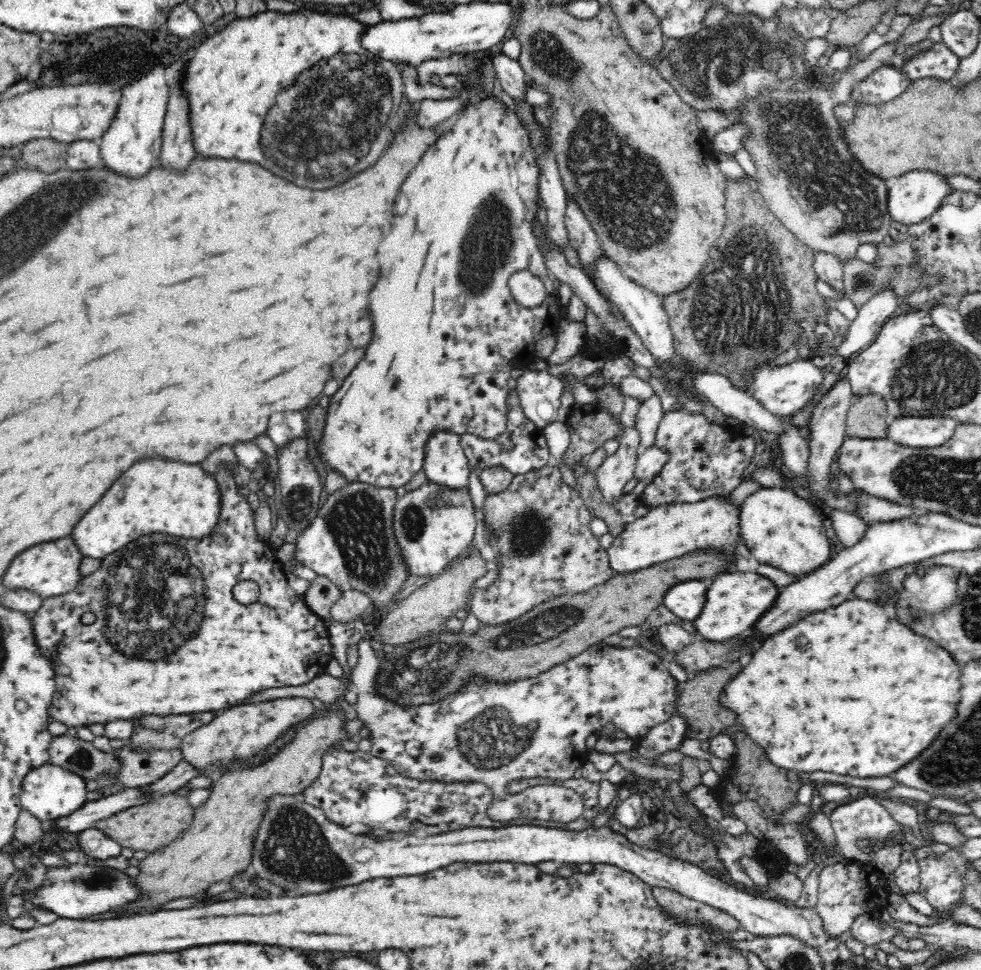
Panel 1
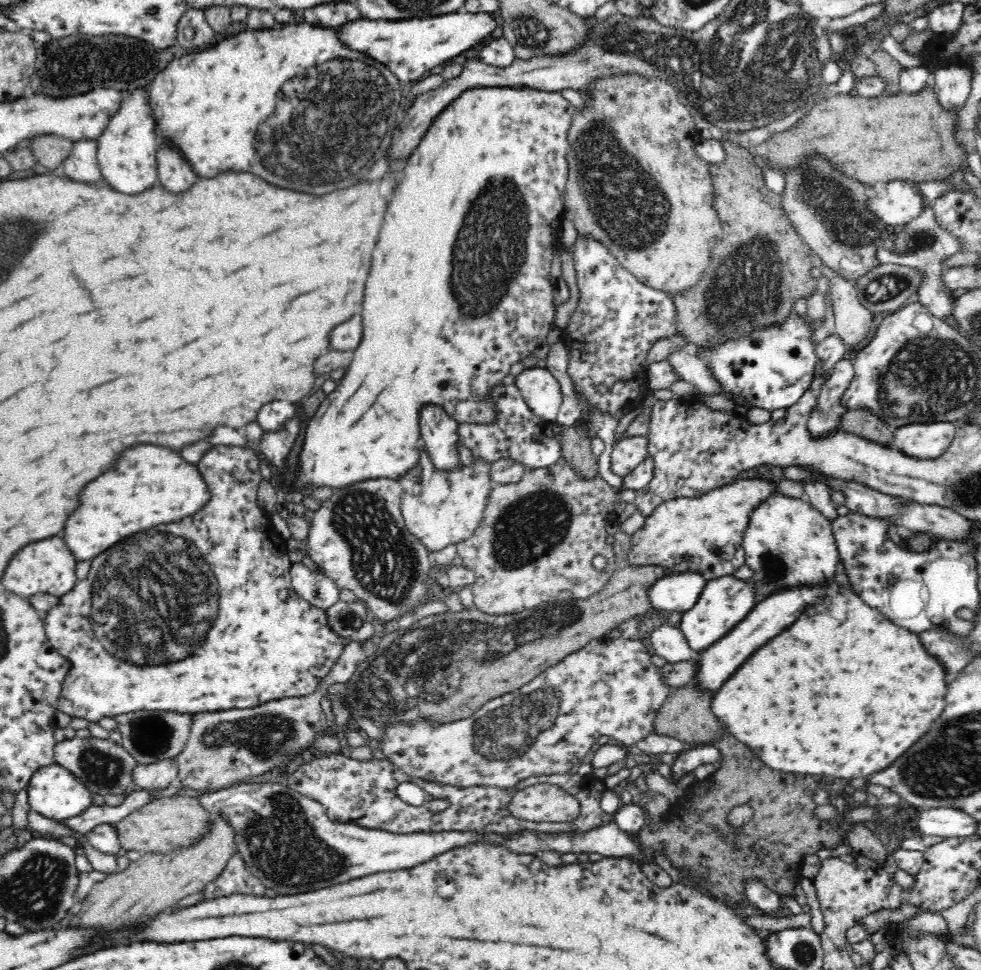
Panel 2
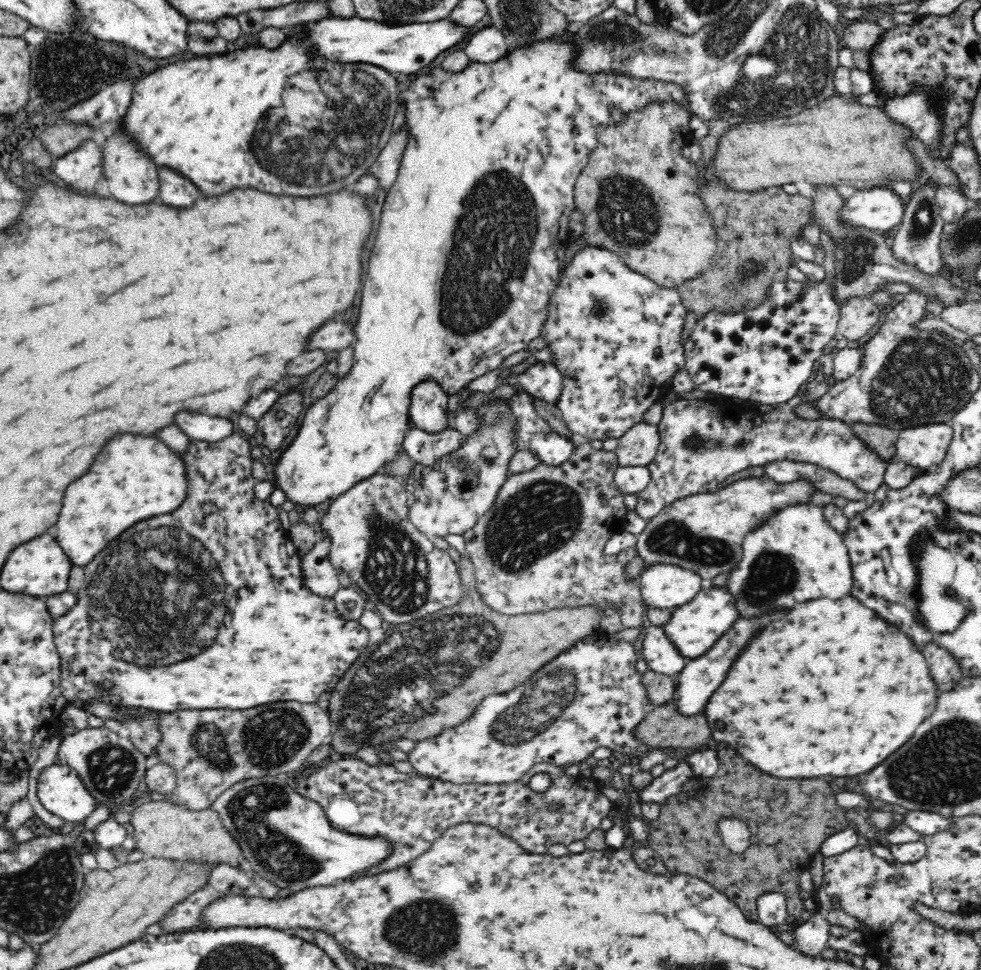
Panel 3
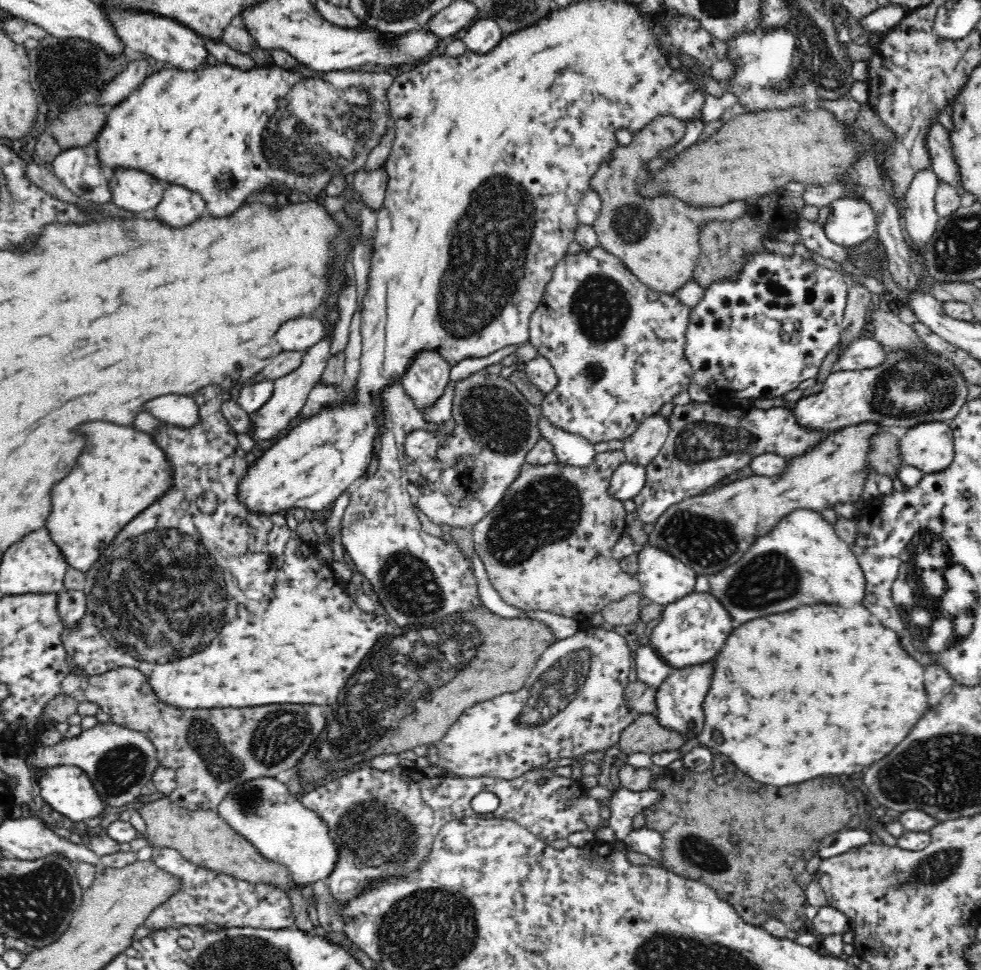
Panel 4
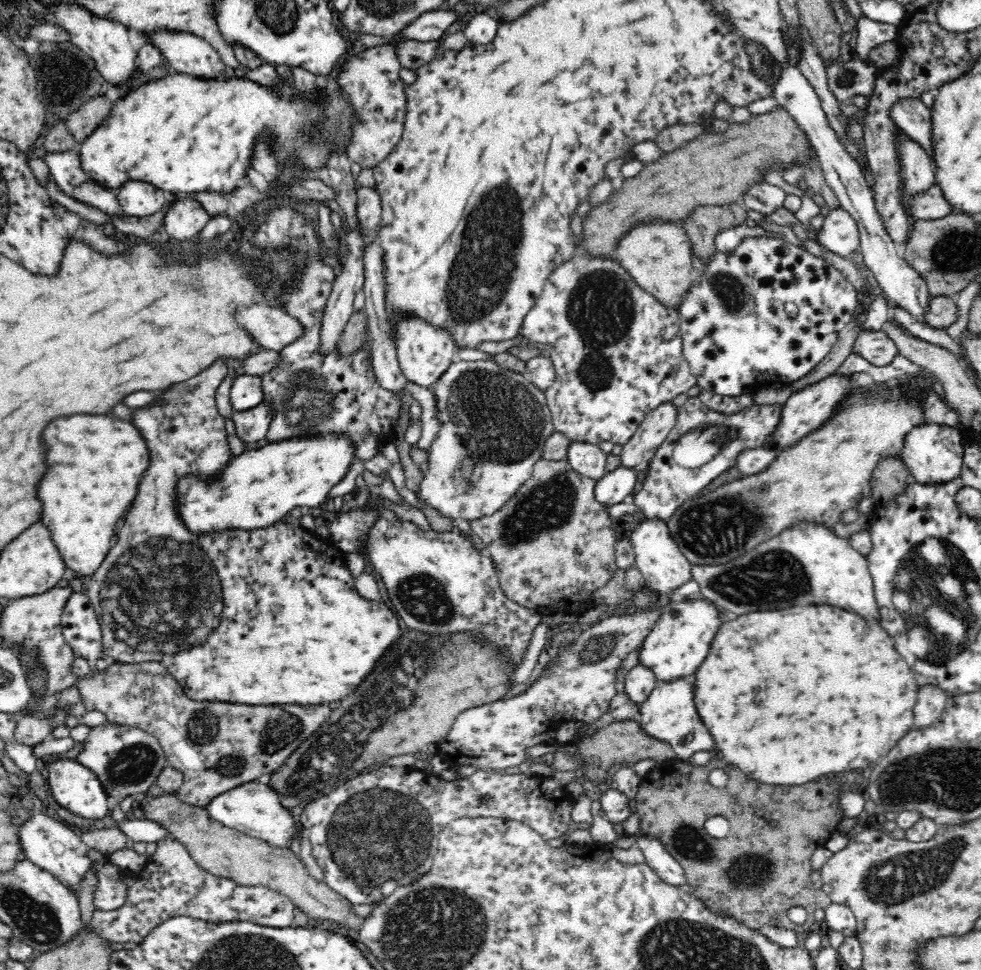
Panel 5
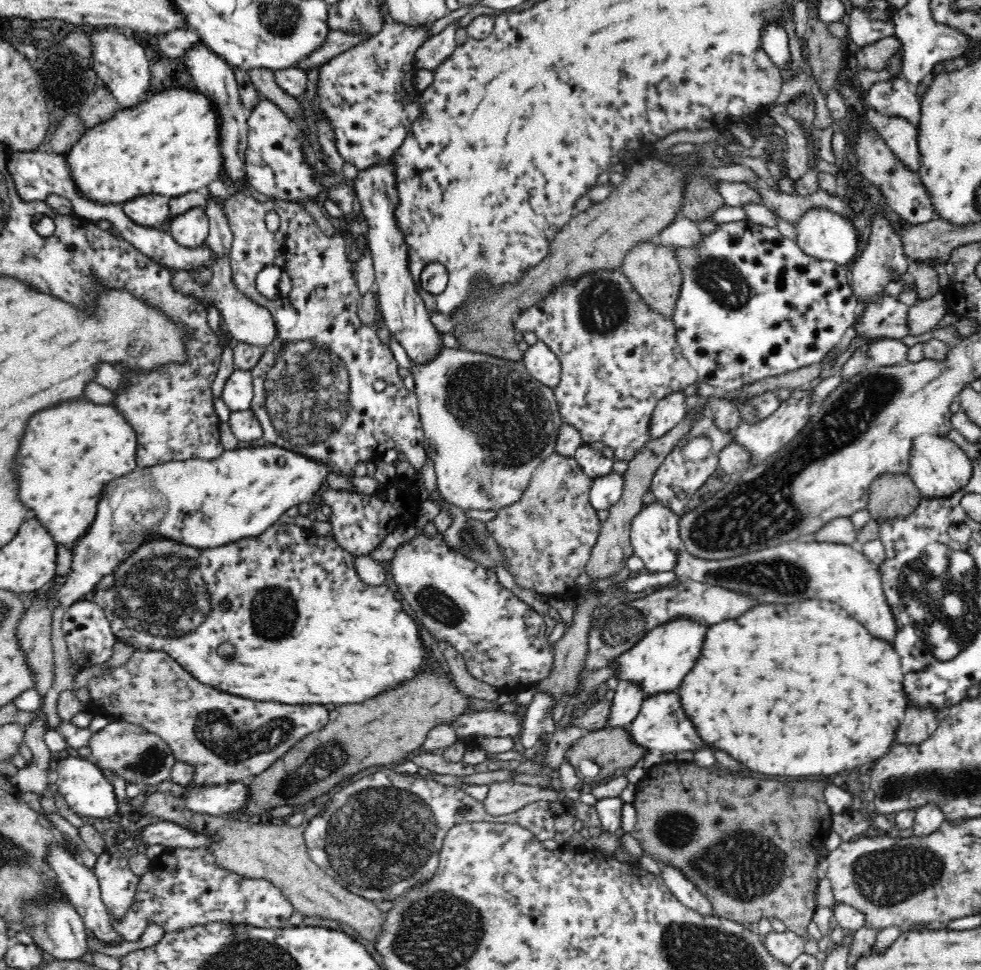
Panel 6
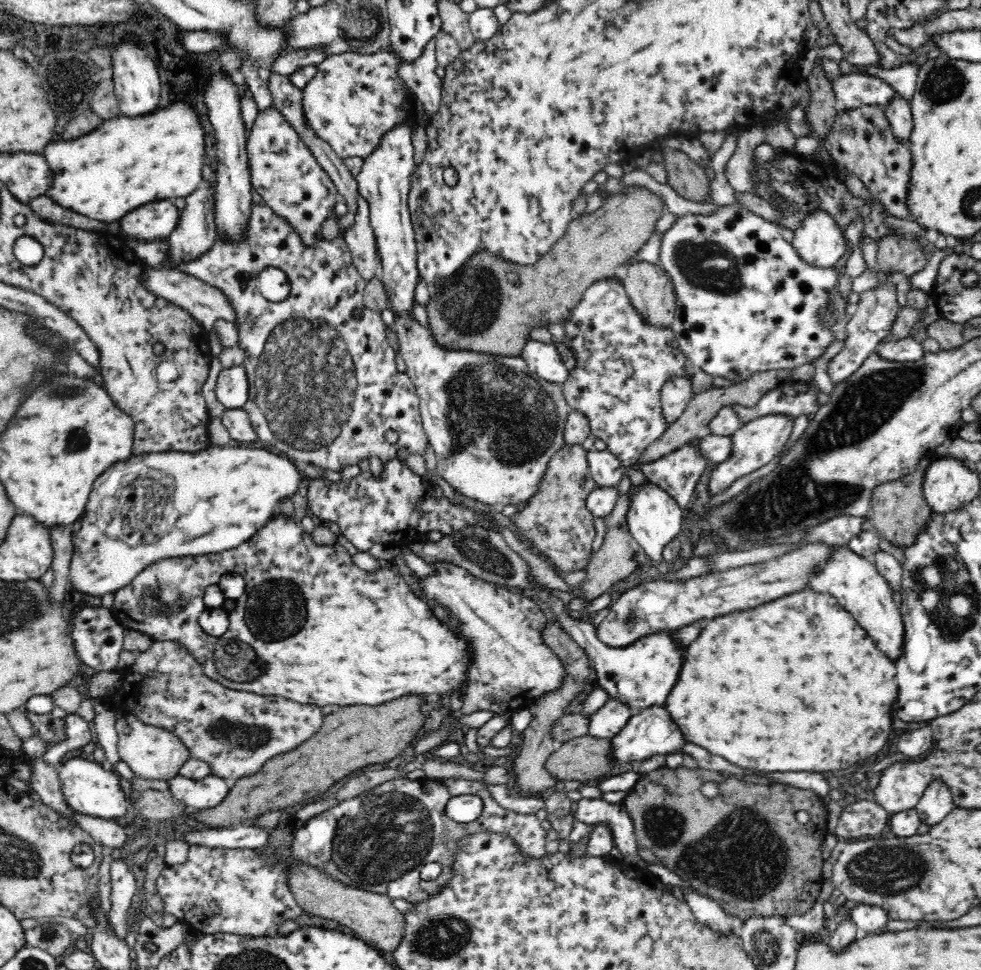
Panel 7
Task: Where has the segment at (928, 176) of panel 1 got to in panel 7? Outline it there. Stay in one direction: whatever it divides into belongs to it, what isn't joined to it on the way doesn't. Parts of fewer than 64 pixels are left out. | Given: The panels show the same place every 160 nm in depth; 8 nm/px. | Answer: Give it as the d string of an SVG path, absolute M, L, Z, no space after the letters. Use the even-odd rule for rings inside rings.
M824 209L810 212L801 221L791 243L804 262L822 268L834 267L848 250L844 232Z

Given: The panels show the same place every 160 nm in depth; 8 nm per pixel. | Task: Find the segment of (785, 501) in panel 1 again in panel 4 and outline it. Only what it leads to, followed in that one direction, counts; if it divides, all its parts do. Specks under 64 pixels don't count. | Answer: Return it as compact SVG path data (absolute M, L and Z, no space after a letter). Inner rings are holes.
M808 508L796 509L784 516L770 534L754 540L754 544L736 564L709 575L709 582L710 592L718 597L733 620L738 620L742 624L760 616L794 610L802 604L858 604L862 602L866 588L864 573L856 555L852 553L851 545L837 535L834 525L826 521L819 511Z

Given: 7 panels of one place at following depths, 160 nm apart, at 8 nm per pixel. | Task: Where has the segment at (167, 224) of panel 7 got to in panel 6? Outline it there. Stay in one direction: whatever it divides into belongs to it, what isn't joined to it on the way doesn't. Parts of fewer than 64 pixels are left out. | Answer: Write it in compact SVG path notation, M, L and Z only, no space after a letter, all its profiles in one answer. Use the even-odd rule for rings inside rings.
M136 196L126 206L124 212L131 220L144 227L154 227L163 224L168 218L169 198L164 196Z

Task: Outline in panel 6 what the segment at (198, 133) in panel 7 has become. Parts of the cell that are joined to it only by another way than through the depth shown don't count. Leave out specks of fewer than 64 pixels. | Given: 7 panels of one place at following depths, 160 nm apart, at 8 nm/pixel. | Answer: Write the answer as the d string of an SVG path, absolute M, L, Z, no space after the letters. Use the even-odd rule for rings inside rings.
M183 86L166 88L164 92L155 93L140 102L140 104L134 104L134 106L128 108L120 107L110 120L89 128L66 155L78 191L82 191L82 196L86 197L86 199L100 202L100 204L124 204L124 202L130 200L130 198L136 198L136 196L140 196L140 194L150 194L150 192L154 192L154 190L156 190L156 194L162 194L162 196L168 198L206 190L210 184L220 180L222 170L226 171L226 159L223 158L221 151L221 120L219 119L217 108L215 108L213 100L209 96L202 94L199 89L186 88Z

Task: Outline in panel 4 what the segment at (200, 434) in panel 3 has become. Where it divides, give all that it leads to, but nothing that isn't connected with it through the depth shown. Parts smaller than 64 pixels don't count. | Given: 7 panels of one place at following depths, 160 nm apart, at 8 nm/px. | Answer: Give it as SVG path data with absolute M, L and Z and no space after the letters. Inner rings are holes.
M160 396L146 404L146 410L166 425L192 428L200 422L198 405L190 396Z

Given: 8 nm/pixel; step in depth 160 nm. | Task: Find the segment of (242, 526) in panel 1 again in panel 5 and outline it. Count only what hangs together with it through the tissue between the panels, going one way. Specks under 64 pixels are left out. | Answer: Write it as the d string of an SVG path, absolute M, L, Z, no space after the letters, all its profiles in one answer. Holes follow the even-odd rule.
M218 360L218 362L214 362L208 370L202 371L200 376L192 378L190 382L186 380L186 384L180 384L180 386L174 386L174 388L166 390L161 396L161 401L152 406L152 408L144 408L144 410L136 410L136 412L134 412L134 426L140 430L150 451L150 466L144 471L144 474L140 479L138 496L136 496L136 500L134 500L134 508L130 508L130 510L128 510L129 513L124 516L124 522L120 522L120 528L117 530L116 545L111 547L108 554L106 554L106 558L104 558L102 564L100 564L98 570L96 570L94 574L88 575L87 577L78 574L76 580L74 580L73 590L79 591L80 593L84 592L86 596L90 597L90 603L92 603L92 607L94 607L94 612L100 619L103 659L107 660L109 663L142 664L142 662L156 662L165 664L166 671L178 682L178 684L180 684L180 687L184 691L184 695L191 700L208 700L208 702L240 702L240 704L250 704L250 706L254 706L254 704L302 704L302 706L304 706L304 704L328 704L328 702L334 702L334 700L340 700L340 698L348 696L348 694L350 694L350 692L352 692L352 690L354 690L354 688L356 688L356 686L358 686L358 684L370 674L370 670L376 666L376 662L386 654L386 650L390 650L390 646L394 644L394 640L398 640L402 628L400 628L400 624L398 624L398 618L392 614L390 608L386 608L384 602L368 602L368 600L362 600L362 598L358 596L358 592L354 590L355 579L352 577L352 574L348 569L344 567L343 551L341 551L333 542L327 542L315 532L310 532L310 530L306 530L301 526L293 526L291 523L282 523L281 521L278 521L276 524L268 526L268 528L255 528L254 530L248 530L247 528L222 528L222 530L216 530L216 532L212 532L212 534L206 536L206 534L198 535L194 534L194 532L190 532L186 523L181 519L181 516L177 511L178 501L177 492L175 492L178 481L181 478L190 476L200 477L200 479L204 479L206 483L209 483L214 477L217 479L217 476L221 475L221 472L228 466L228 463L236 457L232 451L230 451L228 434L224 427L225 418L219 413L215 399L217 388L228 376L227 374L228 368L226 367L226 364L224 364L224 361Z

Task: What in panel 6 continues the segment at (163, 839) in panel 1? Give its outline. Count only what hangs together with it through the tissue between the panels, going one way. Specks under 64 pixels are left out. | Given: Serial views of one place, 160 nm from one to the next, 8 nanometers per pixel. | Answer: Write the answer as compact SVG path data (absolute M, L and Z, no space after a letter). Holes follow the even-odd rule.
M156 789L148 790L148 797L143 803L144 812L158 816L162 821L173 822L197 834L208 837L206 849L214 855L218 867L226 869L247 879L264 879L281 889L284 898L290 901L294 910L303 916L322 916L330 920L338 920L342 924L352 926L362 938L374 941L380 934L386 921L386 913L374 905L375 901L361 896L340 886L328 873L314 864L307 853L303 832L312 816L322 805L302 810L305 820L298 827L281 826L279 824L262 825L258 820L234 820L230 817L208 816L191 811L186 805L186 797L174 797Z

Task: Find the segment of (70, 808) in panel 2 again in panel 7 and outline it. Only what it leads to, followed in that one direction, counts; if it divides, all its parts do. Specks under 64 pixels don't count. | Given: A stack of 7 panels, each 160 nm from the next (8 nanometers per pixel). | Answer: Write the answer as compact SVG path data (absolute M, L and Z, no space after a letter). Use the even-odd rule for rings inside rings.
M73 757L59 765L59 780L64 799L69 806L88 816L106 819L122 818L126 814L126 794L120 787L120 776L96 761Z

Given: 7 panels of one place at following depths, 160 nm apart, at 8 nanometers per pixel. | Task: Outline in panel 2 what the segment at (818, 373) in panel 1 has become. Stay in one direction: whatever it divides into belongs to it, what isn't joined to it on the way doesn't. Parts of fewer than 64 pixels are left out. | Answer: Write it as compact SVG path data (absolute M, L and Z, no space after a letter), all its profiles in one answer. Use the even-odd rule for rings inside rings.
M789 316L781 325L752 331L739 339L728 339L715 347L696 349L699 356L708 362L707 365L712 369L723 390L744 396L752 407L764 408L770 412L777 411L796 404L814 380L814 369L818 362L815 348L810 342L810 334L814 332L814 327L810 328L804 322L806 317Z

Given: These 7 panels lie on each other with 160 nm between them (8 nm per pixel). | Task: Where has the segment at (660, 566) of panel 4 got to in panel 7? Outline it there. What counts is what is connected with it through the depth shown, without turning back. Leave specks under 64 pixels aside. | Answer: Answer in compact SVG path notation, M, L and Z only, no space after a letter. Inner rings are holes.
M649 482L629 491L632 492L630 510L626 515L629 531L643 554L654 564L660 563L663 561L664 547L680 534L683 508L654 483Z

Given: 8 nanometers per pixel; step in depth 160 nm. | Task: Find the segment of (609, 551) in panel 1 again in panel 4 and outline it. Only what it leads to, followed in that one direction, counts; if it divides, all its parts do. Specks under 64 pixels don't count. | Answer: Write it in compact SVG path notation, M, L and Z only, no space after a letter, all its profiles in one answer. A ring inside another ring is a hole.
M873 422L842 427L832 433L832 438L820 443L805 455L788 460L786 470L779 477L752 475L738 482L732 482L728 486L722 486L714 494L703 493L681 500L670 506L654 522L652 532L648 534L647 544L680 560L686 566L693 568L698 575L713 575L723 571L728 566L736 564L758 536L764 536L766 532L770 532L793 510L808 508L820 512L826 506L834 506L836 502L853 503L861 498L870 465L867 460L868 442L880 428L878 423Z

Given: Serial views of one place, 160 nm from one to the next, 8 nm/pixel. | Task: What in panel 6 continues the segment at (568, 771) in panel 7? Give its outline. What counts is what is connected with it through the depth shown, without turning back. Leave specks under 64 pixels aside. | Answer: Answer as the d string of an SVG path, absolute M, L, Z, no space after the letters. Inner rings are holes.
M612 726L590 731L566 751L568 762L577 770L580 760L590 758L602 769L597 780L614 774L618 768L639 766L650 750L636 744L628 726Z

